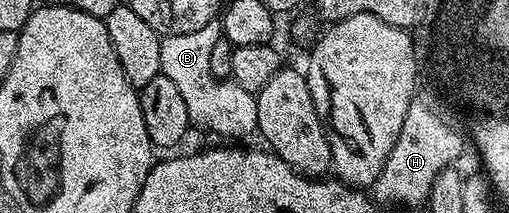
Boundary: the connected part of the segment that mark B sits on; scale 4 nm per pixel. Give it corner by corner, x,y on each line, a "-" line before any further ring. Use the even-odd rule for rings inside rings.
219,19
211,20
199,30
170,35
161,39
161,75
174,82
185,99
189,121
226,138
244,138
258,130
257,100
253,93
238,86
231,78
218,80
210,71
211,47
222,38

